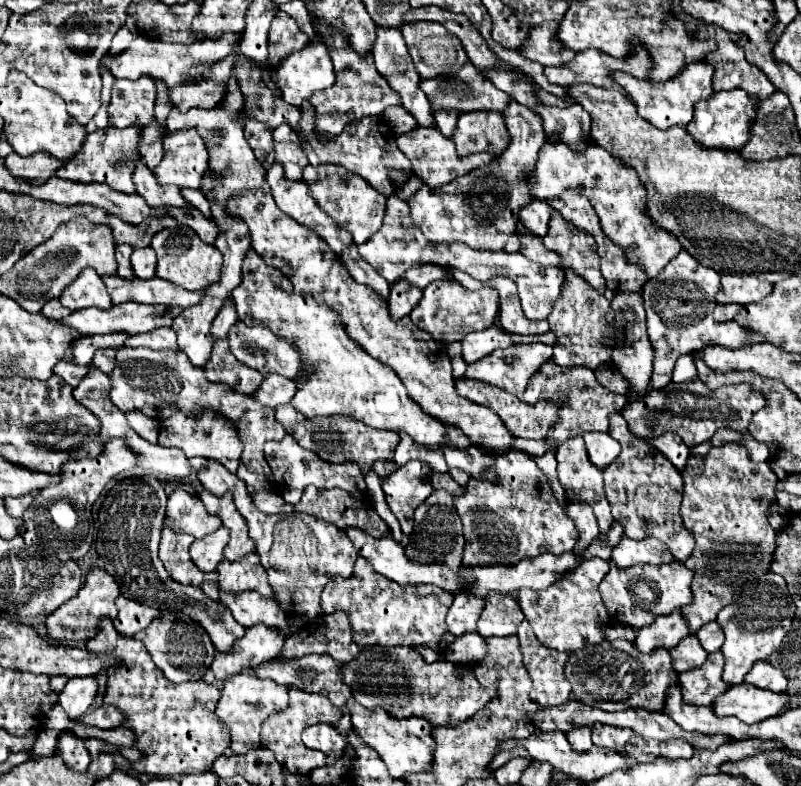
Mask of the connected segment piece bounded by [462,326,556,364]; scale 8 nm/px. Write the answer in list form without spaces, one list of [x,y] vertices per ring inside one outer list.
[[[494,326],[488,330],[470,332],[462,340],[462,358],[466,364],[472,364],[498,348],[508,348],[512,344],[526,344],[526,342],[542,342],[542,344],[552,346],[556,342],[556,336],[554,336],[554,332],[546,332],[546,334],[538,334],[538,336],[520,336],[520,334],[508,334],[502,328]]]

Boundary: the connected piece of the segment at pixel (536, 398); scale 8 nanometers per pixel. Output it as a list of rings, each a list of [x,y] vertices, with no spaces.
[[[546,364],[538,376],[530,382],[530,388],[522,394],[522,402],[534,406],[536,402],[554,402],[560,406],[558,420],[546,434],[546,452],[554,452],[564,440],[582,436],[586,432],[606,432],[610,412],[620,412],[626,406],[626,396],[614,394],[598,384],[596,376],[588,368],[558,368],[558,364]]]

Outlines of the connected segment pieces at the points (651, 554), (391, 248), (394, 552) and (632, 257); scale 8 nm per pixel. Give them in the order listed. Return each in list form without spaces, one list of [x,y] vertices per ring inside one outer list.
[[[644,538],[644,540],[622,540],[618,548],[614,548],[612,562],[618,568],[630,568],[636,564],[668,564],[674,562],[674,556],[670,554],[668,546],[656,538]]]
[[[398,196],[388,198],[388,210],[384,216],[382,228],[364,244],[358,246],[362,260],[366,260],[380,276],[388,280],[388,284],[394,284],[394,280],[400,280],[406,270],[410,270],[416,264],[438,264],[438,266],[448,266],[462,270],[470,274],[476,280],[488,280],[494,276],[504,276],[516,282],[518,286],[518,296],[522,300],[522,308],[526,312],[526,318],[538,322],[546,320],[550,314],[550,308],[554,304],[554,298],[558,298],[558,292],[562,290],[562,280],[564,272],[560,268],[544,268],[532,260],[526,260],[522,254],[508,254],[508,252],[480,252],[472,250],[462,242],[444,242],[444,244],[434,244],[430,240],[424,240],[424,234],[420,232],[418,226],[414,226],[410,218],[410,208],[408,202],[400,200]]]
[[[350,528],[350,532],[346,532],[346,536],[352,540],[354,548],[358,550],[358,556],[370,560],[370,564],[376,568],[376,572],[380,572],[388,580],[394,580],[396,584],[402,584],[402,586],[408,586],[408,584],[410,586],[412,584],[434,584],[434,586],[450,590],[452,594],[458,594],[460,590],[470,588],[474,584],[474,574],[470,572],[468,566],[462,566],[458,572],[452,572],[444,564],[416,564],[416,562],[408,560],[408,556],[404,554],[404,548],[392,536],[372,538],[372,536],[366,536],[366,532],[358,532],[358,528]]]
[[[562,142],[544,144],[536,162],[536,170],[530,174],[530,188],[534,188],[534,196],[540,200],[546,196],[558,196],[558,192],[566,188],[582,192],[592,202],[604,234],[614,244],[622,246],[630,264],[638,264],[646,270],[646,280],[658,276],[658,272],[682,250],[678,238],[666,228],[660,228],[648,216],[646,188],[634,168],[630,168],[624,160],[610,156],[596,144],[588,146],[584,152],[576,152]]]

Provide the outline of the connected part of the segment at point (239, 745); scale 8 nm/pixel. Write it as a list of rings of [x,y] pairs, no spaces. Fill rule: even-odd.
[[[240,672],[230,676],[224,682],[222,698],[216,708],[218,720],[228,728],[230,734],[230,750],[234,754],[246,754],[252,748],[260,746],[260,724],[266,720],[266,716],[278,712],[278,706],[286,708],[288,700],[288,688],[274,684],[272,680],[262,680],[254,674]]]

